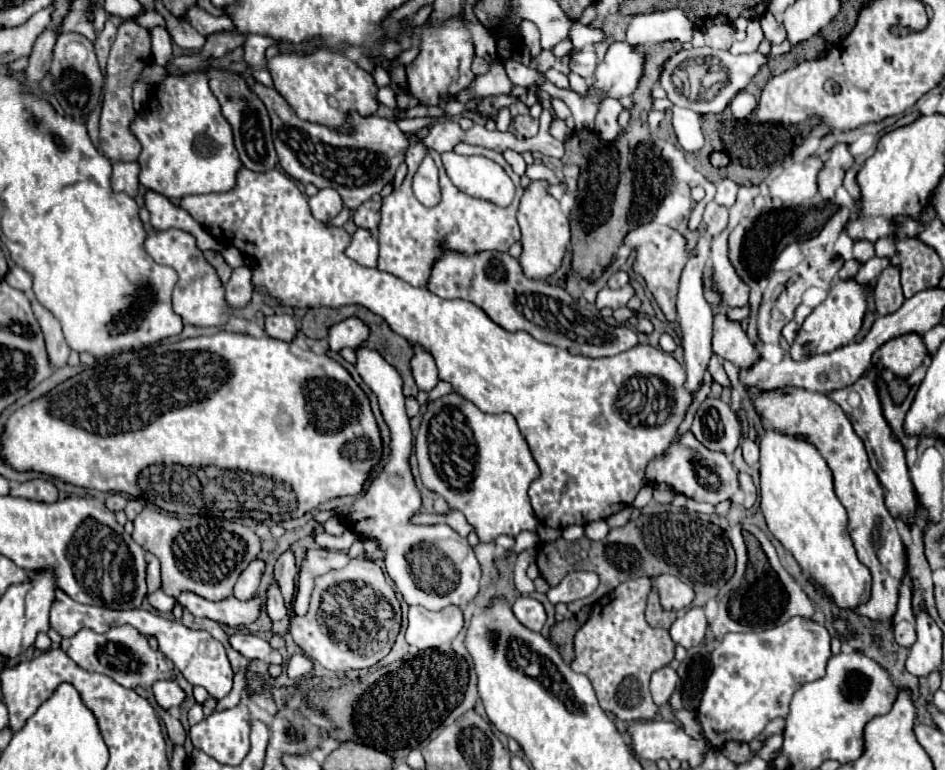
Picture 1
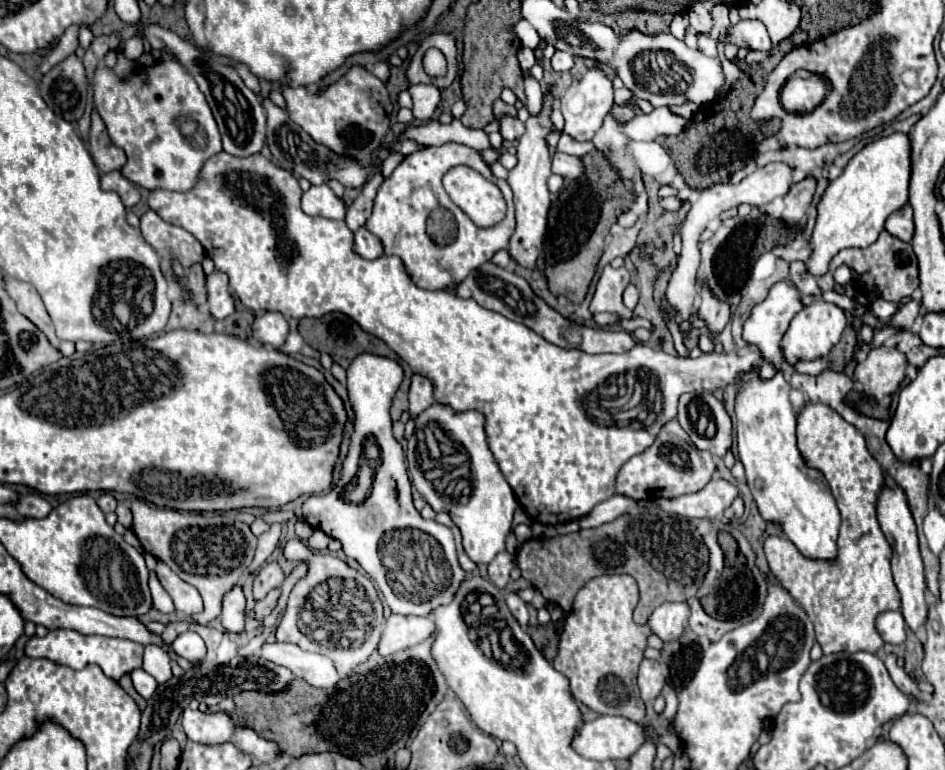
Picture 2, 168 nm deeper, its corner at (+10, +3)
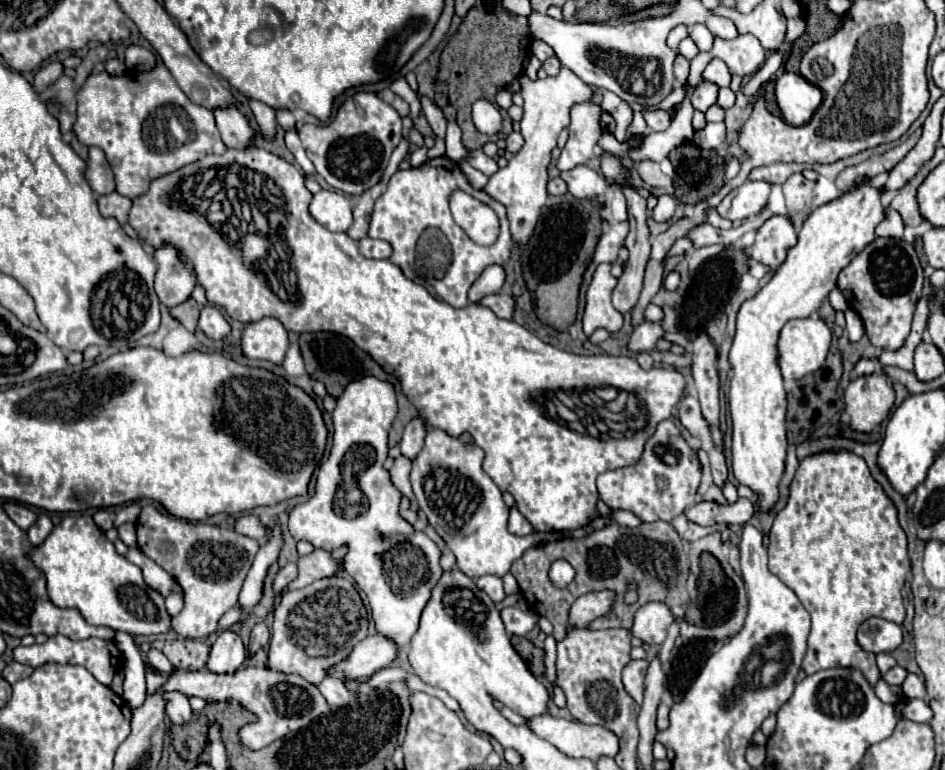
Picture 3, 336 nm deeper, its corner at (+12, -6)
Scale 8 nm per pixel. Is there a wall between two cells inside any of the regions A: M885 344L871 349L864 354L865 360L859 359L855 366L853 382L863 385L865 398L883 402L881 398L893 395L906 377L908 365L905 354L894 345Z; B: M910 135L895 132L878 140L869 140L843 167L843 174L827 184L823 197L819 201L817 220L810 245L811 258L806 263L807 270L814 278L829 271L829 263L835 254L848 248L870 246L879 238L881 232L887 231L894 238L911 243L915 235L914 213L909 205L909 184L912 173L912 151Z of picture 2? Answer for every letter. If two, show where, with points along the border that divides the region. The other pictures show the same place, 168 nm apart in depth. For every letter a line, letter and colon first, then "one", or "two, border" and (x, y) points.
A: one
B: two, border (908, 205), (899, 209), (885, 222), (885, 230)

